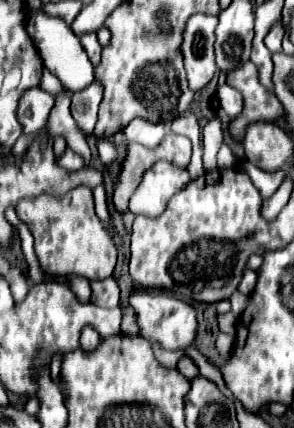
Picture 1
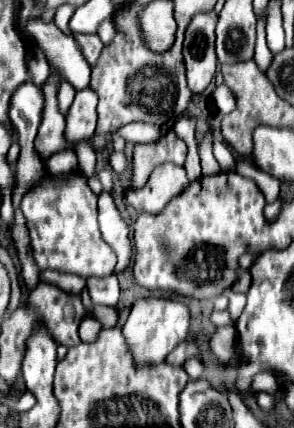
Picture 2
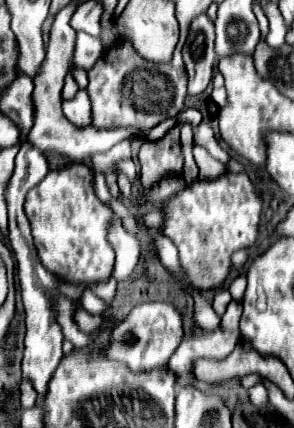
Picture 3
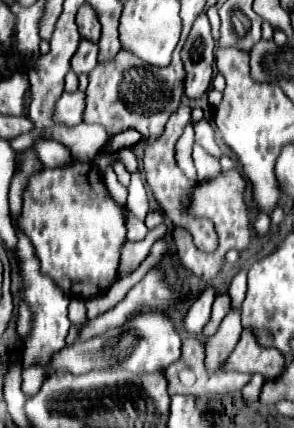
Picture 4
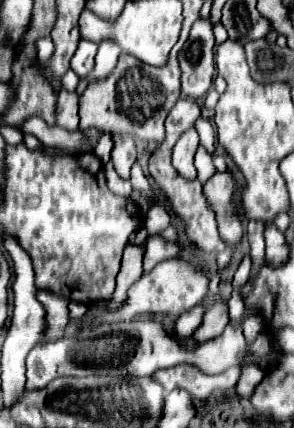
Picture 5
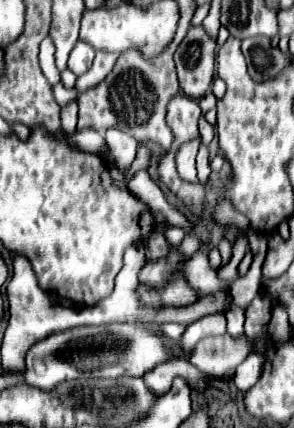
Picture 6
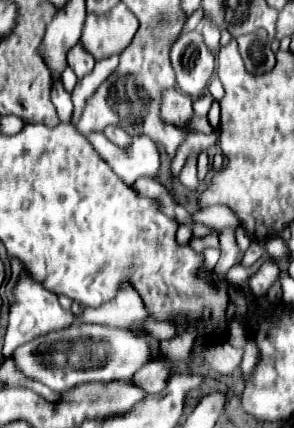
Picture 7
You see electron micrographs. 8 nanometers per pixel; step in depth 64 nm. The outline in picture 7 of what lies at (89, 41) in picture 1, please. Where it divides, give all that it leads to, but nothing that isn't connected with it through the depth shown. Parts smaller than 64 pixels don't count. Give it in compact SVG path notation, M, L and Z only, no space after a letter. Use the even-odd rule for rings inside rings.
M76 44L68 52L68 66L74 70L74 74L78 78L82 78L82 76L92 72L92 68L94 68L94 56L82 44Z

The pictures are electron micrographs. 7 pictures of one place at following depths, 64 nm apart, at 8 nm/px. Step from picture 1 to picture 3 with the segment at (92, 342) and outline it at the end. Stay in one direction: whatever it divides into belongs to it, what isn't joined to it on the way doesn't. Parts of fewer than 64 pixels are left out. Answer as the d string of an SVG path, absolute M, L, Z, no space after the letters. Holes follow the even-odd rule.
M78 308L78 312L76 312L76 324L84 334L94 334L102 326L102 320L104 318L88 314L84 308Z

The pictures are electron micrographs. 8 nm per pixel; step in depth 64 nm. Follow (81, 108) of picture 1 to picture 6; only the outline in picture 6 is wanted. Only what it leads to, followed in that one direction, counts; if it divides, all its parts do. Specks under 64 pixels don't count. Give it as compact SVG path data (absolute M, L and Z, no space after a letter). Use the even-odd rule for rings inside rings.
M70 102L68 106L62 108L60 112L60 120L62 120L62 128L68 132L76 130L76 120L78 120L78 104Z

